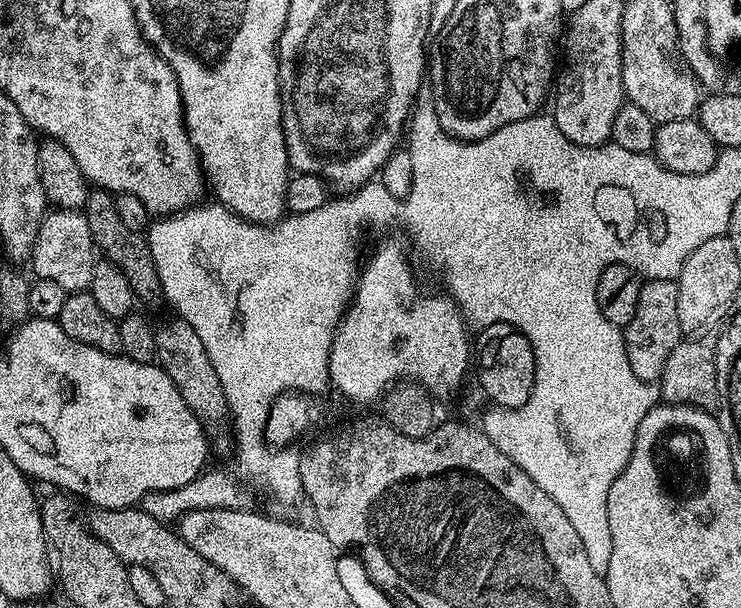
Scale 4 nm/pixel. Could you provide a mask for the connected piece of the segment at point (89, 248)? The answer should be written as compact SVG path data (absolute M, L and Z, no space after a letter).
M52 210L45 215L32 248L30 265L41 280L58 282L67 292L91 289L92 275L98 263L98 252L92 243L88 217L80 210Z

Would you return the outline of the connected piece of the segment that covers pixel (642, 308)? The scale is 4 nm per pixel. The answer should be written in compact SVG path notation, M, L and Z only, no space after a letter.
M672 278L645 279L640 286L634 318L630 318L630 322L623 325L622 331L630 370L634 370L634 374L638 374L638 378L643 380L659 381L666 366L666 358L670 358L670 350L674 350L674 346L678 346L682 339L678 322L677 281Z

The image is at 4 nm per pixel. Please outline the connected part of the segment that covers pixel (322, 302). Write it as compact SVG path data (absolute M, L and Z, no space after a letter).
M212 202L209 208L205 206L197 206L182 212L173 212L170 216L162 216L153 219L146 229L146 239L148 241L148 249L154 258L154 266L158 270L158 278L160 279L160 290L163 299L169 300L176 307L175 315L179 319L185 320L190 326L194 326L194 334L198 334L198 338L202 338L202 346L206 346L206 354L210 354L210 362L214 362L214 374L218 374L219 380L222 382L222 390L226 390L226 398L228 399L228 407L230 409L231 419L236 419L236 437L239 444L252 444L252 448L256 448L256 444L262 443L266 437L264 431L268 425L268 412L271 411L272 405L285 394L313 394L312 392L320 392L325 387L329 387L330 381L328 378L328 359L332 353L332 340L336 337L336 329L340 327L344 313L351 301L352 293L358 283L358 264L356 268L356 244L348 237L348 208L344 204L332 204L326 202L318 210L310 210L309 212L298 212L288 214L279 222L274 224L252 224L249 220L244 220L238 214L234 214L230 209L224 207L219 202Z

